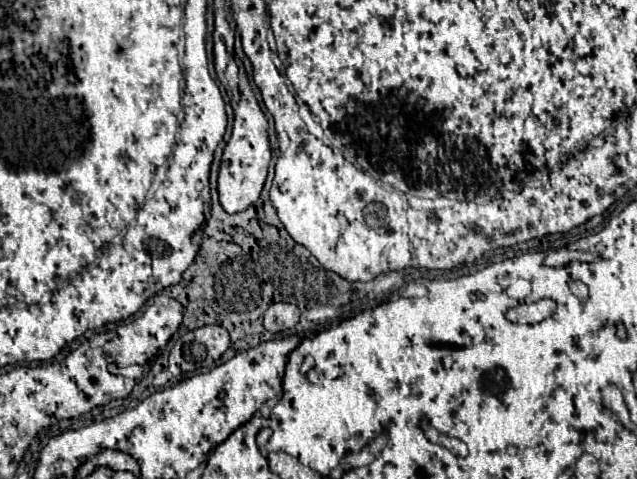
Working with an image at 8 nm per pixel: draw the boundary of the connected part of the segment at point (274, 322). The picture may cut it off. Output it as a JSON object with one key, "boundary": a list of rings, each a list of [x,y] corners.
{"boundary":[[[276,303],[268,307],[268,313],[264,313],[264,327],[272,333],[286,331],[294,327],[300,319],[300,309],[292,303]]]}

